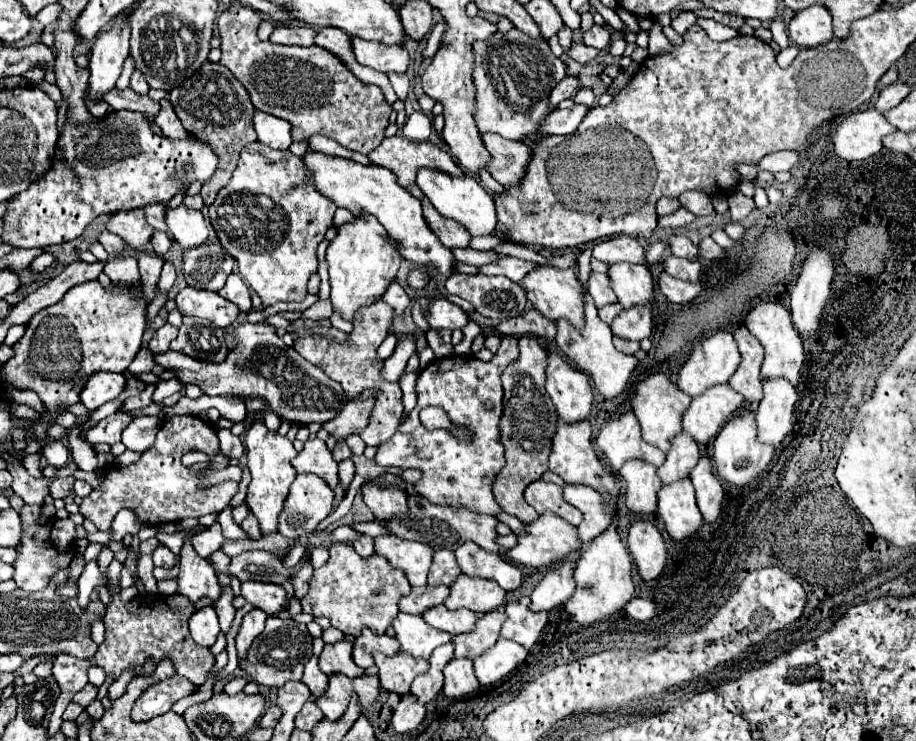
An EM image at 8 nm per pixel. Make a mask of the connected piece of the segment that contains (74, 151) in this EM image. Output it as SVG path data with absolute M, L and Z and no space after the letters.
M111 111L109 115L105 115L105 119L95 121L95 125L71 125L69 121L65 121L57 147L61 149L61 161L55 161L39 181L31 183L25 191L7 201L7 211L1 217L1 241L15 249L45 249L49 245L73 241L95 217L145 207L147 203L171 201L181 185L191 185L193 181L205 183L217 167L217 155L209 145L203 145L195 137L187 137L181 141L159 137L153 133L149 119L133 111Z

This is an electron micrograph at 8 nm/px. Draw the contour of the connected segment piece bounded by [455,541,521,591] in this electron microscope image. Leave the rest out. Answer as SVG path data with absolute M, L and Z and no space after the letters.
M467 541L455 551L455 555L461 571L471 577L495 579L505 591L521 587L521 571L499 553L487 553L473 541Z

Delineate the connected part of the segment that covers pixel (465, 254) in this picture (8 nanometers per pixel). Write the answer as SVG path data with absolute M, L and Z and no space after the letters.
M467 247L467 249L451 249L451 251L453 251L453 257L457 261L473 265L473 267L481 267L481 265L485 265L485 263L495 261L497 257L501 257L501 255L493 253L493 251L475 251L471 247Z

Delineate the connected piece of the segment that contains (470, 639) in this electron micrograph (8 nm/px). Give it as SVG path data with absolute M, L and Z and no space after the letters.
M495 609L495 611L479 617L475 623L475 629L471 633L461 633L459 637L453 637L455 657L475 659L475 657L479 657L479 653L483 653L485 649L495 645L495 641L499 639L503 621L505 621L503 609Z

